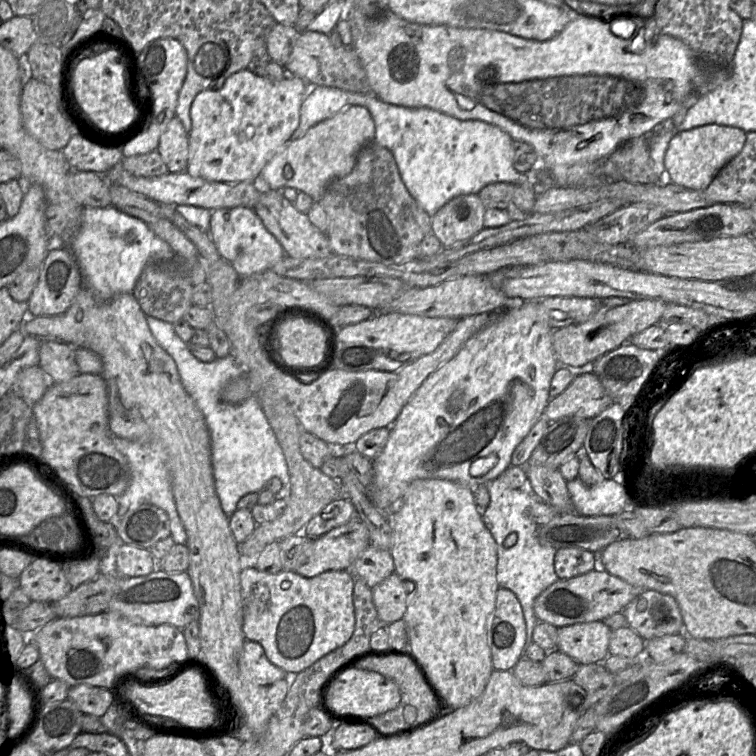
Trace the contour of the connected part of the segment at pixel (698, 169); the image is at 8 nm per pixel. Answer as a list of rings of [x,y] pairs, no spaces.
[[[718,124],[697,127],[675,135],[665,156],[665,177],[669,182],[692,190],[704,191],[719,171],[743,149],[746,132]]]

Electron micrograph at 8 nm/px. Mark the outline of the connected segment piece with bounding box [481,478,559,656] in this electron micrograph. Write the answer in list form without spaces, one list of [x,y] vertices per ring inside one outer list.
[[[499,478],[485,485],[490,494],[490,502],[486,508],[481,508],[481,516],[497,544],[497,582],[500,587],[511,590],[522,607],[526,623],[526,641],[522,650],[522,656],[524,656],[528,647],[533,643],[532,633],[538,623],[534,601],[547,587],[559,579],[554,568],[557,549],[539,541],[537,524],[529,517],[529,507],[537,501],[537,497],[529,488],[508,488]]]

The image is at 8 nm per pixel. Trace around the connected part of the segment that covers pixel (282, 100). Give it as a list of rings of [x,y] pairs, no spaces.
[[[246,68],[229,76],[221,88],[198,93],[190,109],[192,129],[186,172],[215,182],[259,182],[265,165],[299,126],[307,85],[294,75],[272,82]]]

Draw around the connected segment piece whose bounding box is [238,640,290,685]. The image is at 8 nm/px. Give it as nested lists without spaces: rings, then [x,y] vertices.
[[[246,640],[238,660],[241,674],[247,680],[258,685],[269,685],[280,679],[290,677],[285,671],[272,664],[263,647]]]

